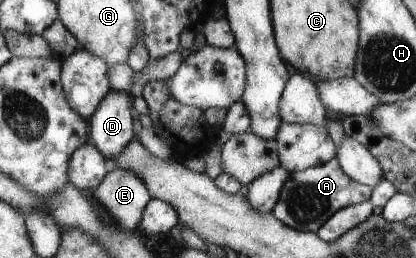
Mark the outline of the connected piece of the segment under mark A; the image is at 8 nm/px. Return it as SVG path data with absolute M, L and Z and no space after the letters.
M336 156L328 163L289 174L290 177L287 183L284 183L283 191L280 191L279 201L271 212L276 219L287 224L288 227L295 228L296 231L318 231L338 210L369 201L371 198L372 188L348 176L340 167Z

